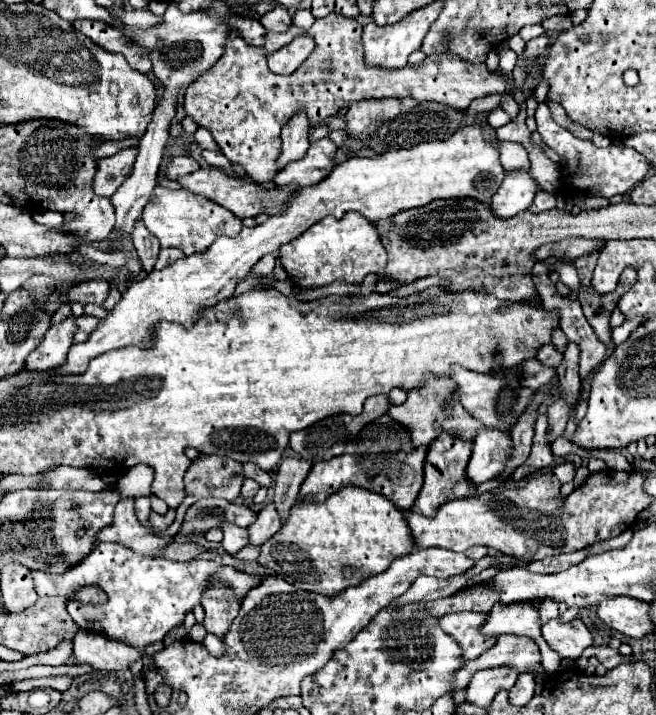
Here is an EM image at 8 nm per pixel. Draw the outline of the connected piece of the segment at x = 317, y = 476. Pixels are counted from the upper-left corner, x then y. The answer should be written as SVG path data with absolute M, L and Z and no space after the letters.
M388 415L378 417L370 425L366 425L360 433L358 453L344 453L340 457L332 457L328 461L316 461L302 483L300 499L310 497L312 501L324 501L332 493L342 487L362 487L374 493L388 497L400 511L406 511L414 505L420 487L424 483L424 461L426 461L426 447L410 447L410 433L392 421Z

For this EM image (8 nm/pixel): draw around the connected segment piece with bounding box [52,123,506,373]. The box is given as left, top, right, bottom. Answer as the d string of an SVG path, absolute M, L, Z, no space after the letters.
M472 123L458 129L446 141L418 143L410 149L388 151L376 159L352 157L336 165L334 171L330 171L330 175L320 183L302 187L300 193L288 201L282 215L268 217L266 223L250 229L244 227L236 237L218 237L206 253L184 257L162 271L154 271L140 281L132 281L122 293L120 303L100 321L88 341L72 345L66 365L52 373L84 373L90 359L112 349L130 345L150 347L152 333L160 321L172 321L186 327L194 325L198 309L206 309L204 305L214 305L214 301L232 297L236 283L250 273L254 263L268 253L276 253L284 243L290 243L310 225L328 215L342 219L346 211L358 211L368 221L378 221L406 209L428 205L436 199L476 199L490 203L492 195L506 177L498 155L498 147L486 139L482 125Z

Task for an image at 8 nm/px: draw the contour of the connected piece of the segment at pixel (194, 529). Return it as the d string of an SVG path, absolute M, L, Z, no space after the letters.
M208 497L208 499L202 499L202 501L194 503L188 509L186 519L182 523L182 529L174 539L176 541L186 541L188 535L194 535L194 533L204 535L206 531L210 531L212 527L222 525L224 521L246 529L256 521L256 513L250 507L234 505L230 501Z

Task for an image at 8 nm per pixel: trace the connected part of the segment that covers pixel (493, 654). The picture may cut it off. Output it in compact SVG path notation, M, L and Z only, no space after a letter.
M514 635L498 637L498 643L492 649L488 649L478 659L468 661L462 669L454 673L454 683L456 683L454 691L466 689L466 685L470 683L470 677L476 671L492 669L492 667L512 667L518 671L542 669L538 645L530 637L514 637Z

